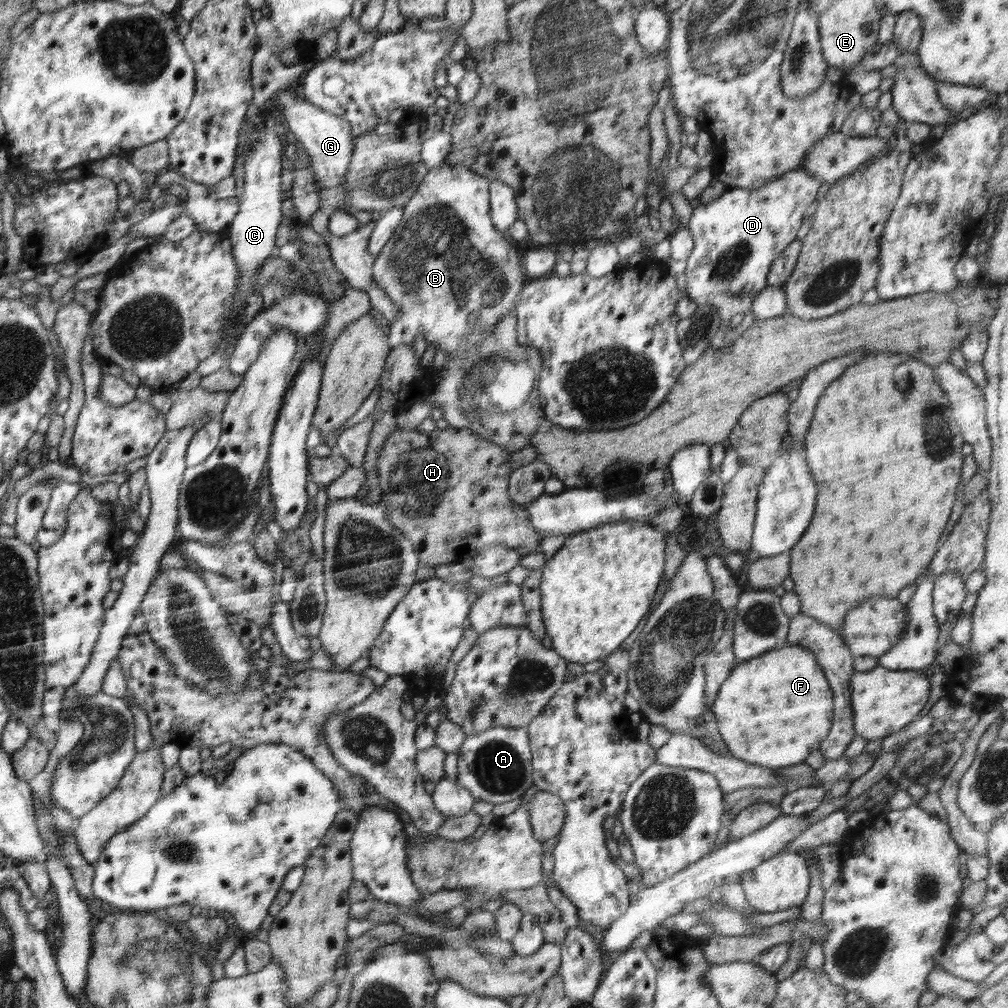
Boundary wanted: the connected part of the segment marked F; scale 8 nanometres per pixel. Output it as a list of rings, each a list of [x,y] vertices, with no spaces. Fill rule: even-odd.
[[[786,644],[782,648],[768,651],[763,655],[751,658],[743,663],[737,663],[736,668],[732,670],[732,674],[730,674],[730,676],[724,680],[722,686],[720,686],[716,700],[714,700],[714,704],[712,704],[711,711],[717,720],[717,730],[720,732],[720,736],[726,743],[732,757],[760,765],[761,767],[778,769],[805,762],[806,758],[808,758],[814,750],[819,750],[820,743],[827,737],[833,724],[833,698],[832,689],[830,688],[826,675],[824,675],[824,671],[822,671],[822,667],[820,667],[816,660],[816,655],[800,645]]]

